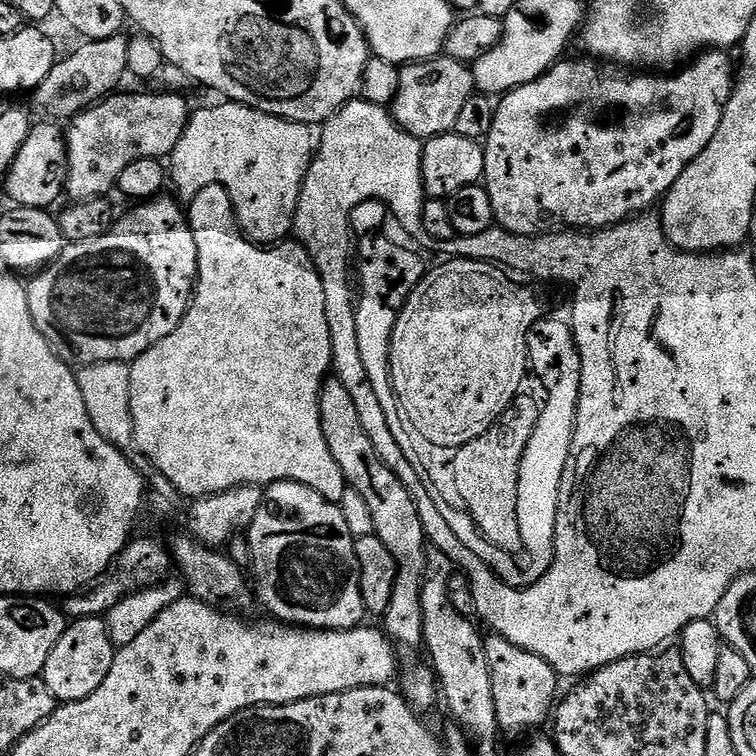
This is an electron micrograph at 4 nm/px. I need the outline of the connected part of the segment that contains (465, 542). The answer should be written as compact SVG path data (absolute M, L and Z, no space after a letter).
M523 384L514 391L512 404L520 400L532 402L536 408L536 422L532 432L522 448L518 458L518 476L520 480L520 548L524 554L524 567L515 567L510 558L503 553L496 553L488 544L483 544L472 528L470 519L458 513L454 500L438 498L438 492L428 492L438 506L438 514L442 514L449 523L450 530L457 535L462 546L478 556L480 561L491 566L497 576L515 587L525 587L538 581L548 572L553 560L553 544L556 541L558 498L562 486L562 474L566 470L566 462L572 445L572 431L576 428L576 407L580 401L580 392L550 392L549 390L534 390L534 384Z

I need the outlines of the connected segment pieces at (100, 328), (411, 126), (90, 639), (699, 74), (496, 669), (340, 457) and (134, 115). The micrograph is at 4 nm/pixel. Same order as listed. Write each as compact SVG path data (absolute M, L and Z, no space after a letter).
M164 199L137 203L133 207L136 209L121 220L119 217L105 236L65 243L53 264L31 277L32 284L27 285L27 290L34 326L38 326L46 342L65 364L83 366L137 360L182 322L192 302L192 293L196 291L198 246L185 209L175 199Z
M437 58L422 64L405 64L400 68L398 94L392 100L390 111L397 126L423 142L431 136L453 131L462 106L474 94L472 69L457 60Z
M99 616L73 619L65 627L62 638L58 638L58 646L50 650L50 658L46 658L42 679L57 701L81 700L94 694L94 690L98 690L98 686L106 682L106 674L110 674L110 666L117 651L117 645L112 643L108 633L107 619Z
M708 50L671 74L624 74L628 76L607 76L606 73L599 72L595 68L597 65L587 59L584 61L564 58L553 64L534 82L518 86L518 90L499 97L494 114L494 126L490 126L490 134L483 141L483 183L490 194L490 206L494 206L495 223L506 231L513 232L515 236L539 236L553 227L552 220L576 220L577 229L603 230L655 209L663 201L670 186L678 182L682 170L686 170L686 166L690 166L690 162L694 162L694 158L698 158L698 154L702 154L702 150L710 146L710 138L718 134L718 126L724 117L724 108L732 96L734 87L734 64L732 68L728 56L729 53L724 50Z
M492 634L485 639L486 662L490 666L490 682L494 686L494 710L501 729L536 728L551 717L557 703L556 672L538 654L530 654L514 642Z
M335 378L325 380L320 391L320 417L326 446L330 446L330 454L334 457L334 462L338 462L338 470L342 470L345 485L364 499L366 510L370 510L374 535L380 539L382 546L386 546L386 550L390 550L390 554L394 554L396 581L390 606L382 617L383 631L387 632L401 649L419 649L424 642L422 586L424 572L428 569L428 559L426 537L418 506L410 490L406 490L406 486L398 482L398 474L394 474L394 470L390 470L390 466L382 462L378 450L374 450L374 442L370 442L370 437L366 434L346 386L342 386L342 382Z
M113 94L81 112L67 125L68 196L72 199L69 201L107 197L130 162L171 157L188 125L190 107L178 94L145 95L141 100L123 100L120 94Z

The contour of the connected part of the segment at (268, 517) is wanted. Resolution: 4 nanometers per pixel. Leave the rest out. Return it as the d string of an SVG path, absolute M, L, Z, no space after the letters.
M280 480L277 484L267 485L264 504L252 519L251 526L246 529L246 543L255 595L259 603L261 600L276 615L273 617L277 621L329 632L349 632L365 623L356 541L350 526L346 526L346 518L339 503L322 498L322 494L310 490L310 486L293 480Z

